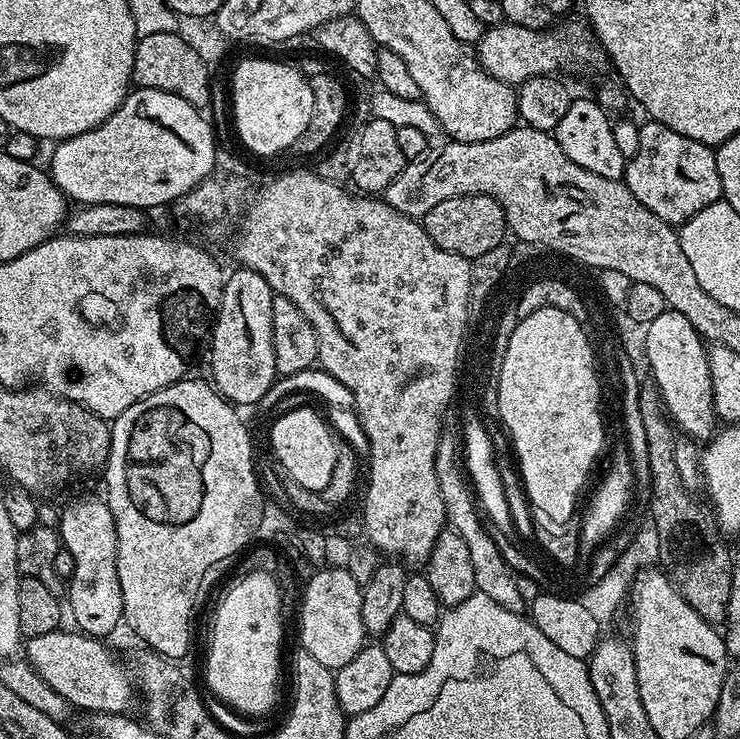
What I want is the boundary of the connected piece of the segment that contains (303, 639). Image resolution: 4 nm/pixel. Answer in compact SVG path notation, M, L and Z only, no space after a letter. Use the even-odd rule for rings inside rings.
M321 567L308 580L308 585L303 585L302 599L299 601L300 606L300 644L303 651L314 654L322 666L330 669L341 668L354 658L366 646L366 633L362 626L362 585L354 582L354 578L348 573L347 567L328 568Z

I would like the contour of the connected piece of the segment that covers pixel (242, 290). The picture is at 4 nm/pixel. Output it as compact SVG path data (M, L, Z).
M243 266L229 271L224 282L222 302L210 328L212 338L211 383L217 392L233 406L259 405L261 398L276 383L272 311L274 293L270 282L254 270Z

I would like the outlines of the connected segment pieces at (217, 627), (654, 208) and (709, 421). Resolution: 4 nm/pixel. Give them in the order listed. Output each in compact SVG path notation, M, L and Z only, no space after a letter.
M245 572L237 577L216 604L204 676L208 679L209 690L222 703L229 704L236 712L260 716L275 706L276 691L280 688L280 647L284 644L284 620L280 617L282 584L275 575L266 572Z
M657 120L645 121L636 140L636 153L633 156L631 153L624 169L623 183L646 210L658 214L662 222L673 226L685 224L724 195L716 153L709 145L694 142L694 138L686 138L686 134L678 134L678 130L670 130L670 126L662 126Z
M671 310L658 314L658 318L647 324L643 332L644 356L652 371L650 380L658 386L663 409L671 423L696 442L711 440L718 428L718 417L714 410L714 390L710 382L710 362L705 341L700 339L684 315Z

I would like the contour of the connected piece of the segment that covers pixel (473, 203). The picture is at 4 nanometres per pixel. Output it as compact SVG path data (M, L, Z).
M489 196L446 198L446 202L438 202L434 210L422 217L422 223L426 234L442 250L450 254L466 254L469 258L486 255L493 248L503 245L508 232L502 206L498 206L498 202Z

